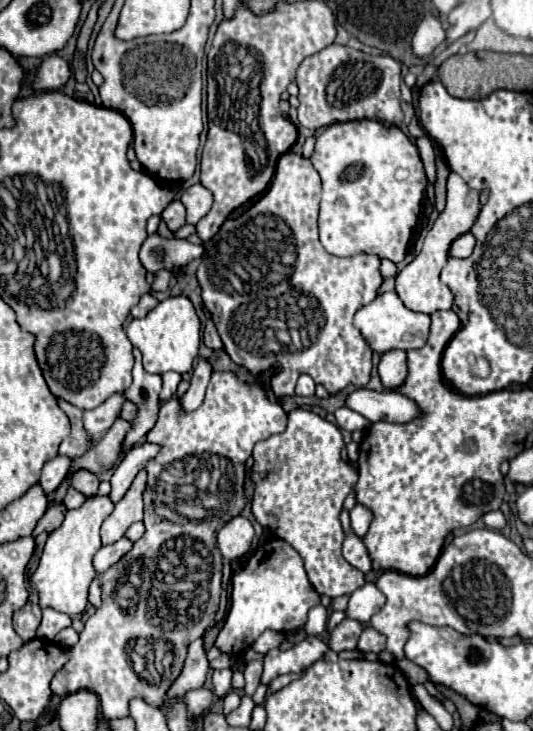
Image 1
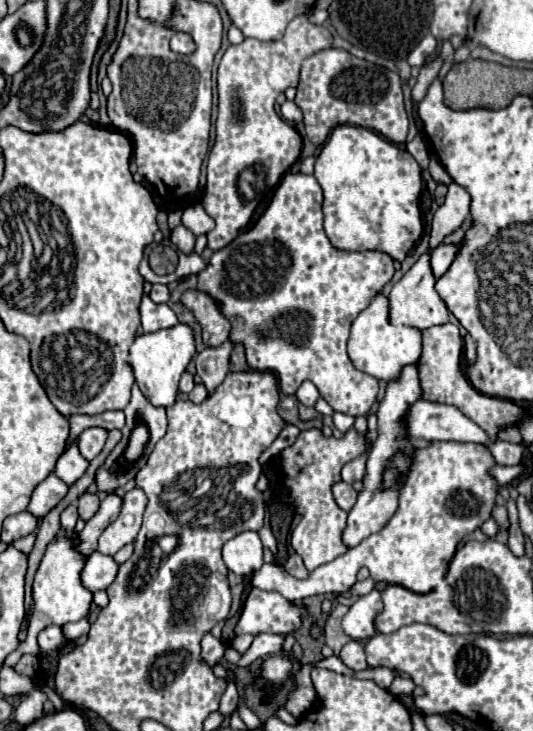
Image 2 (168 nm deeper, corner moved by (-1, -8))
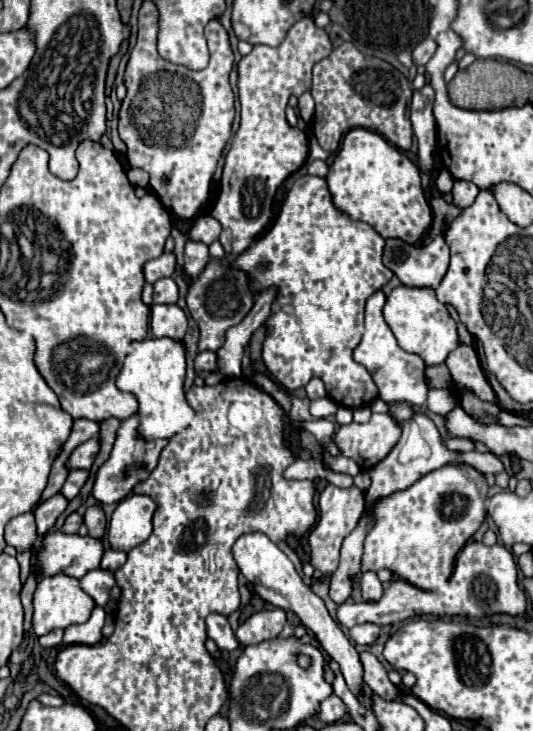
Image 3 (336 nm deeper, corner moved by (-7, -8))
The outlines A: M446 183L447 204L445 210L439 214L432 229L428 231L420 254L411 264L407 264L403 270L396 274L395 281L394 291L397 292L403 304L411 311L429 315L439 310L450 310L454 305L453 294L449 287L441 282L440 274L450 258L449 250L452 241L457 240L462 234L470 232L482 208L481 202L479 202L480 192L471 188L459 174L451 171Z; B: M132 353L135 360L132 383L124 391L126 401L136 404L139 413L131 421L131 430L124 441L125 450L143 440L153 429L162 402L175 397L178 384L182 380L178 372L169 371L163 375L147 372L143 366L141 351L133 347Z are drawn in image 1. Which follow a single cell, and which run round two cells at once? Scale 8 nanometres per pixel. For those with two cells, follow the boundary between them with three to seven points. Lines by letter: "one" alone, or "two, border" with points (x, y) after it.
A: one
B: two, border (162, 375), (161, 389), (158, 394), (158, 400), (161, 403)

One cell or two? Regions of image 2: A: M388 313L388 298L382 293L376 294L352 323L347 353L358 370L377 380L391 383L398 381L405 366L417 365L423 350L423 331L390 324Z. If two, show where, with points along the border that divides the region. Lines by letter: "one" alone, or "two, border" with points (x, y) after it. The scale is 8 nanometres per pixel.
A: one

